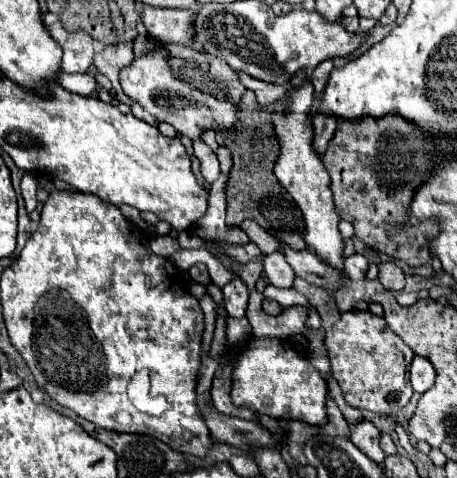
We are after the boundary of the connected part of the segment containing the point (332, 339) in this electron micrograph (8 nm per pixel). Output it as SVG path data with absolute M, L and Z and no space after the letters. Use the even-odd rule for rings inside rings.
M369 310L343 312L333 328L325 332L325 348L349 406L393 418L405 410L413 396L413 388L409 386L409 366L415 354L387 328L385 318L375 316Z

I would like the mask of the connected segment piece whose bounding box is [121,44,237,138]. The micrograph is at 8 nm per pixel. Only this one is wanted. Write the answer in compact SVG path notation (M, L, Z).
M159 44L151 48L147 54L135 58L129 66L121 70L123 92L129 98L137 100L159 122L169 122L177 132L189 138L199 138L203 128L223 128L223 126L231 128L233 122L237 120L235 104L229 100L217 100L211 94L189 88L187 84L183 84L171 74L169 60L171 54Z

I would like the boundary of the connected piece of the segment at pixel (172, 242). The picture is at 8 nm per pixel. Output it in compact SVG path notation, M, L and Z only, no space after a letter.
M169 234L157 235L150 242L150 249L154 254L170 258L175 252L181 250L177 238L172 238Z

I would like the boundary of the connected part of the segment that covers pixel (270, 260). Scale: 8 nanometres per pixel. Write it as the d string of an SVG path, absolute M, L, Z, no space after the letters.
M281 252L267 254L263 262L265 262L265 274L273 286L277 286L277 288L291 288L293 286L295 272L287 264L287 260Z

